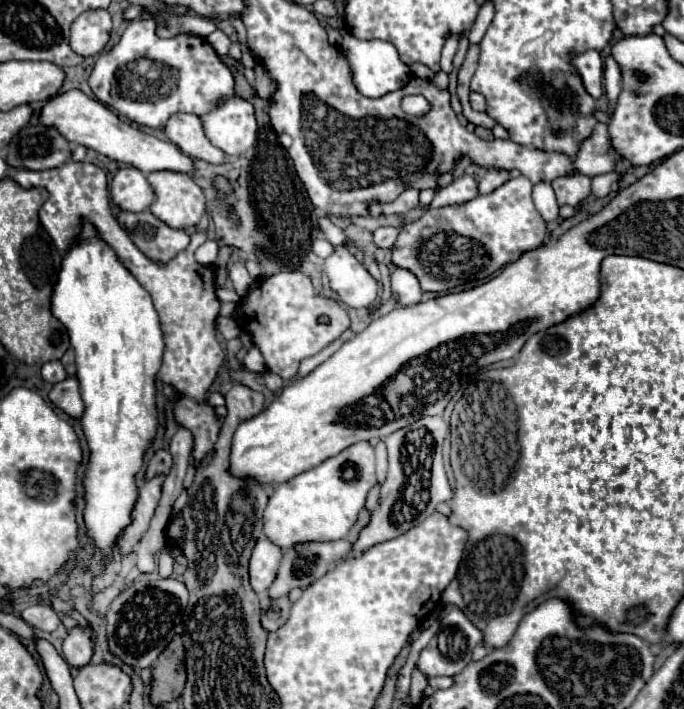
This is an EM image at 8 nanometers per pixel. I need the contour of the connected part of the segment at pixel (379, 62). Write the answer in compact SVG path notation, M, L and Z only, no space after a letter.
M345 33L343 35L343 43L341 43L341 49L351 65L351 73L353 73L353 85L355 89L365 95L365 97L383 97L395 89L401 89L409 77L411 77L411 71L409 67L399 59L397 55L397 49L387 43L387 41L361 41L357 39L355 35L351 33Z

